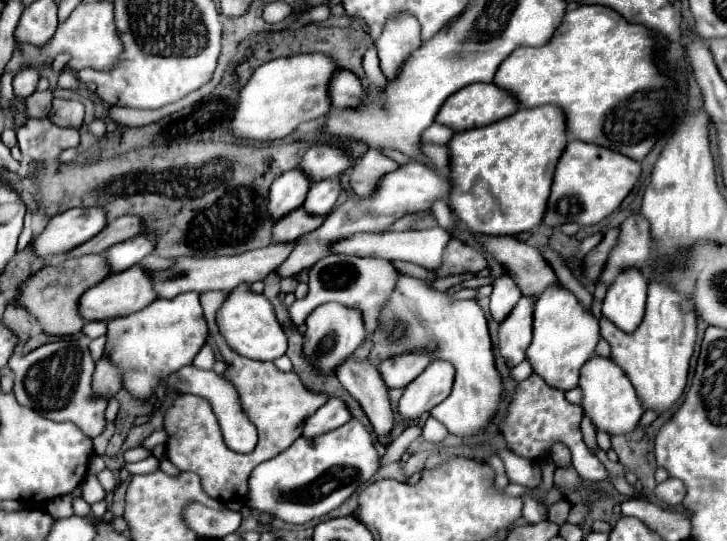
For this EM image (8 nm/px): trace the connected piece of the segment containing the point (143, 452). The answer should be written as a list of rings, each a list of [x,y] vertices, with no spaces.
[[[140,446],[133,448],[133,450],[127,450],[127,452],[123,454],[123,458],[125,458],[125,462],[138,462],[140,460],[143,460],[143,458],[147,458],[151,454],[151,451]]]

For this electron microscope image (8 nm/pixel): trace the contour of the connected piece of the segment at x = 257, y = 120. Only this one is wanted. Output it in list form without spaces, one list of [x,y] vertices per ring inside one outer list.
[[[297,54],[259,66],[239,94],[231,132],[237,138],[259,142],[279,140],[289,136],[301,122],[327,116],[331,112],[329,76],[333,76],[333,72],[337,72],[337,64],[321,54]]]

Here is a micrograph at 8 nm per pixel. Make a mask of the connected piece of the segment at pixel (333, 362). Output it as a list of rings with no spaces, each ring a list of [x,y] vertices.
[[[323,304],[307,318],[307,332],[303,336],[303,356],[315,366],[323,376],[335,376],[337,366],[341,366],[365,340],[365,328],[361,314],[355,308],[345,308],[341,304]]]

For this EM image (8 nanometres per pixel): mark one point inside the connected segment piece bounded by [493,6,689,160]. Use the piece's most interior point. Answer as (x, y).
(600, 70)

